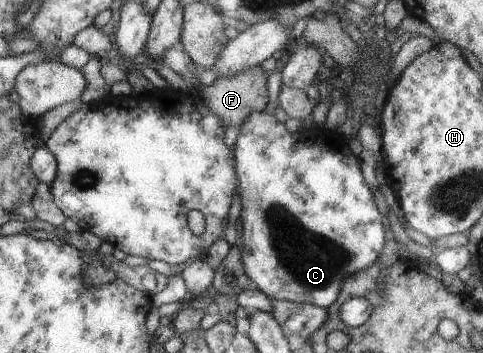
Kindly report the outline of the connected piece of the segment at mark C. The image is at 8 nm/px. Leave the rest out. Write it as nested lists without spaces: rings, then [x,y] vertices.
[[[251,112],[249,118],[240,126],[240,132],[235,146],[233,147],[236,162],[238,193],[241,197],[242,211],[240,218],[243,224],[243,242],[241,245],[241,262],[245,266],[245,274],[248,279],[273,300],[287,300],[299,304],[315,304],[315,306],[326,309],[333,304],[341,290],[341,282],[353,272],[365,270],[369,265],[379,260],[383,247],[385,246],[385,227],[375,202],[376,194],[367,186],[361,172],[359,157],[349,143],[349,139],[338,131],[329,131],[324,126],[306,126],[296,132],[291,132],[287,123],[279,122],[275,113]]]

